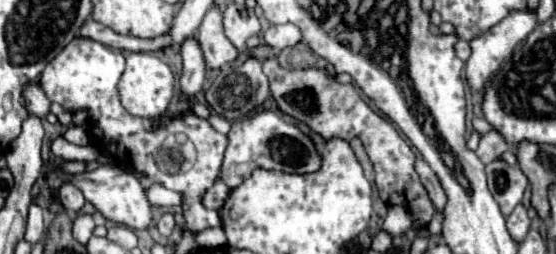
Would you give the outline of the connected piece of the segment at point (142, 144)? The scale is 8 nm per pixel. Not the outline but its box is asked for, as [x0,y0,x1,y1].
[39,38,227,234]

